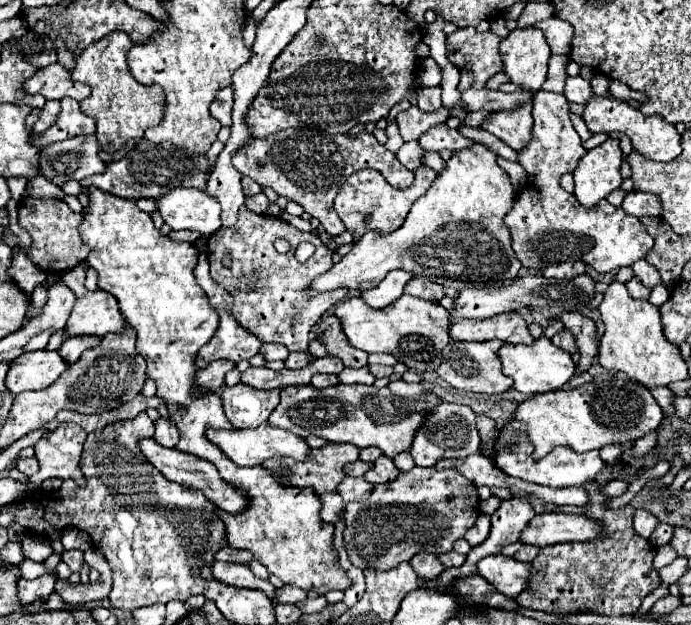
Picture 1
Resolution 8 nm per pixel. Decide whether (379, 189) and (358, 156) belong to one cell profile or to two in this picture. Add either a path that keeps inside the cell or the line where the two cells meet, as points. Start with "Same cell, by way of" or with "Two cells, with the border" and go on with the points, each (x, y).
Two cells, with the border (343, 184), (353, 173), (369, 168), (382, 173), (385, 181), (390, 183), (395, 189), (406, 189), (407, 187)

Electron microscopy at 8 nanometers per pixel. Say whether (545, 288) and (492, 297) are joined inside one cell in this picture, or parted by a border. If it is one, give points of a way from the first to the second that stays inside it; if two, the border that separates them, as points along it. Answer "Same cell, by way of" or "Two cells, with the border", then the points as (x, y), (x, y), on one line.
Same cell, by way of (518, 292)

